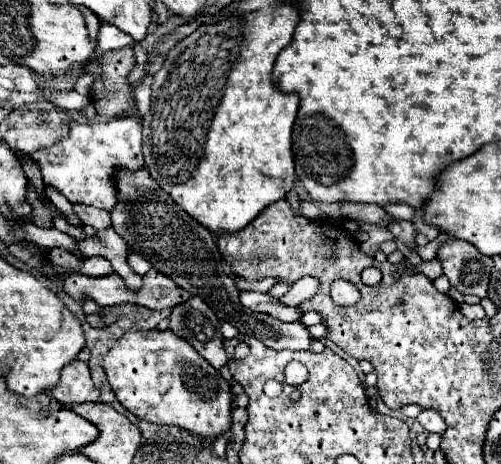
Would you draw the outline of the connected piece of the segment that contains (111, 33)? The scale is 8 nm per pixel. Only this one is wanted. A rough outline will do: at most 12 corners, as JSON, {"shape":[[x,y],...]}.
{"shape":[[101,21],[93,61],[101,53],[135,41],[113,23]]}

